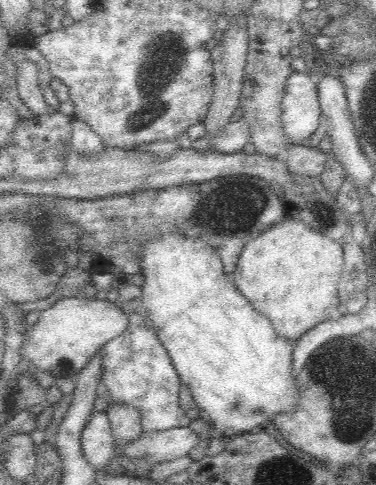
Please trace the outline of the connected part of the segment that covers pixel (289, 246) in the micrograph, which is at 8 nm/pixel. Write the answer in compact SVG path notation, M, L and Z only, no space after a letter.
M286 216L274 228L262 232L258 238L248 242L242 250L242 256L236 264L234 282L238 290L254 304L258 312L272 320L272 326L278 336L288 340L298 340L304 332L320 326L324 320L338 320L340 318L340 300L338 300L338 282L342 274L342 246L336 240L330 240L318 230L312 230L302 220L294 220Z

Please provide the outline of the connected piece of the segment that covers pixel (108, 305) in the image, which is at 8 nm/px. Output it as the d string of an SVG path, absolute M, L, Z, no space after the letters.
M64 298L56 306L40 306L40 316L30 332L24 332L24 342L18 352L32 360L32 372L50 374L52 378L72 378L100 352L112 338L120 336L128 328L128 316L120 306L110 300L96 298Z

